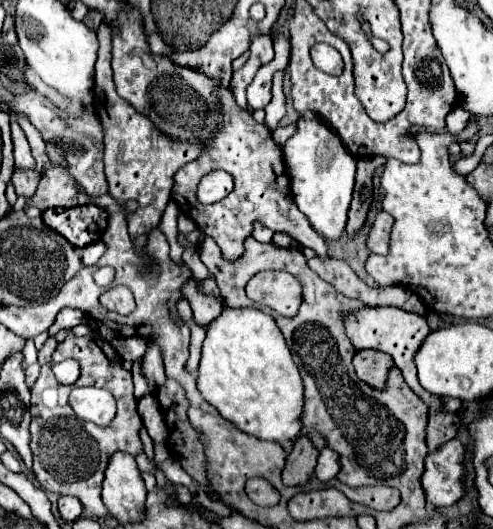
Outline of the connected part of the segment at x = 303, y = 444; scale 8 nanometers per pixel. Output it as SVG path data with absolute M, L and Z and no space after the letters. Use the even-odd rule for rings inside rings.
M302 433L296 439L296 443L292 447L292 453L286 459L286 467L282 471L284 485L302 485L302 483L306 483L310 479L310 475L314 473L316 459L318 459L318 449L310 441L310 437L306 433Z

